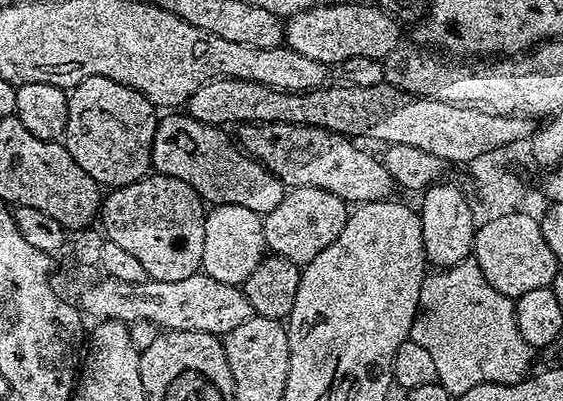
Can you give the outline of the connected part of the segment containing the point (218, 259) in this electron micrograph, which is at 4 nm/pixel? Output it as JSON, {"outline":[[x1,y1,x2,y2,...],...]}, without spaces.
{"outline":[[239,205,214,206,206,214,204,223,202,272,214,277,215,281,243,285,267,251,263,223,262,216,251,209]]}

